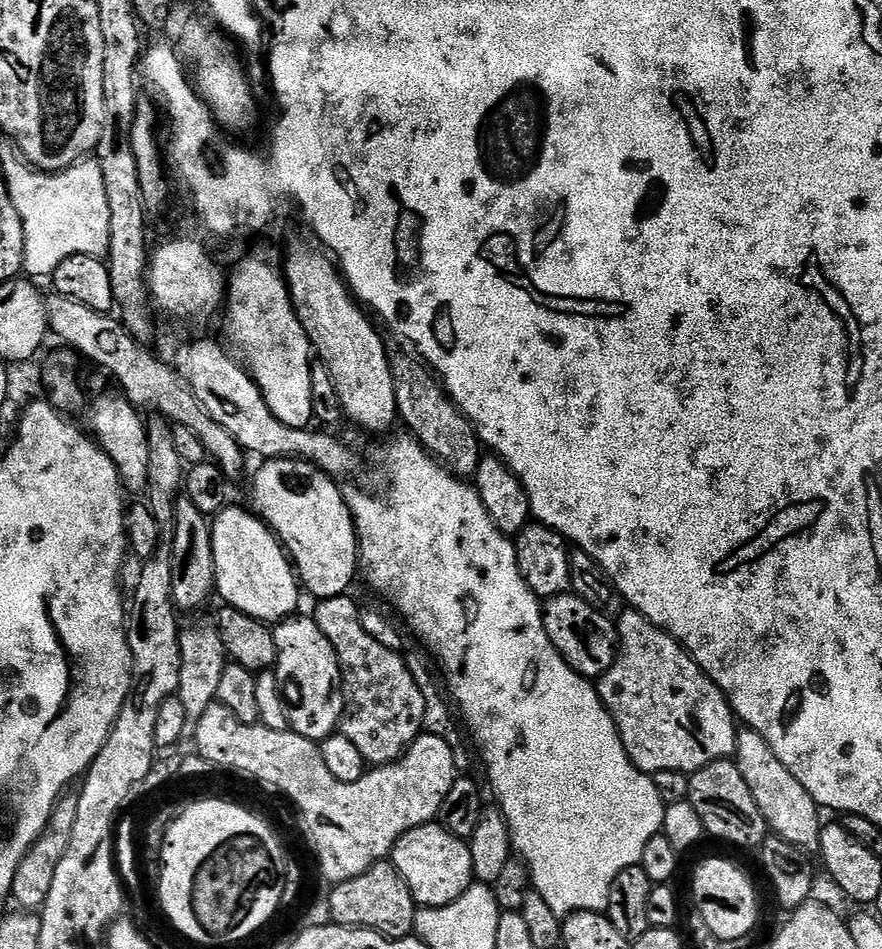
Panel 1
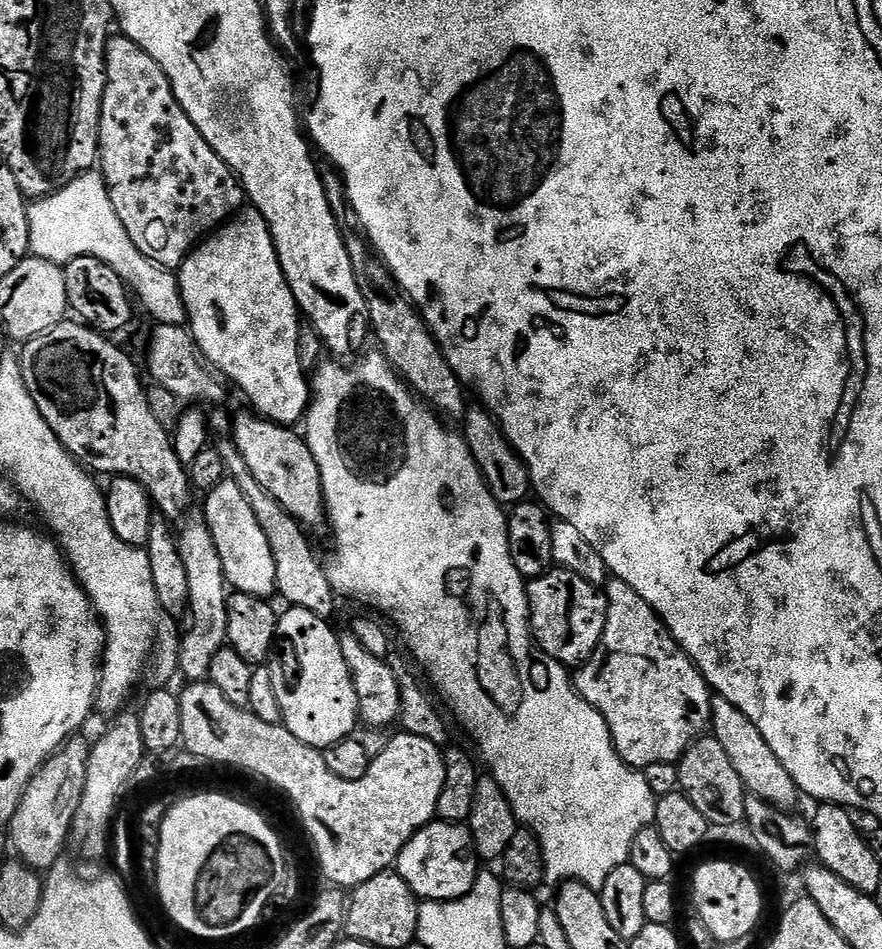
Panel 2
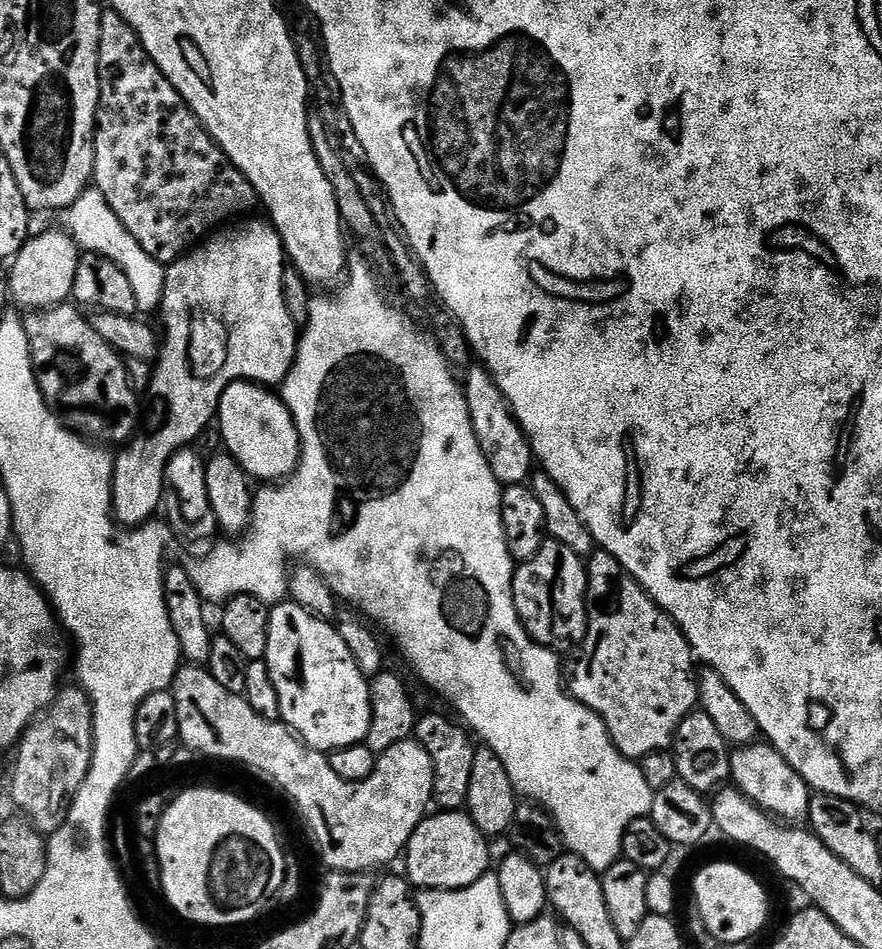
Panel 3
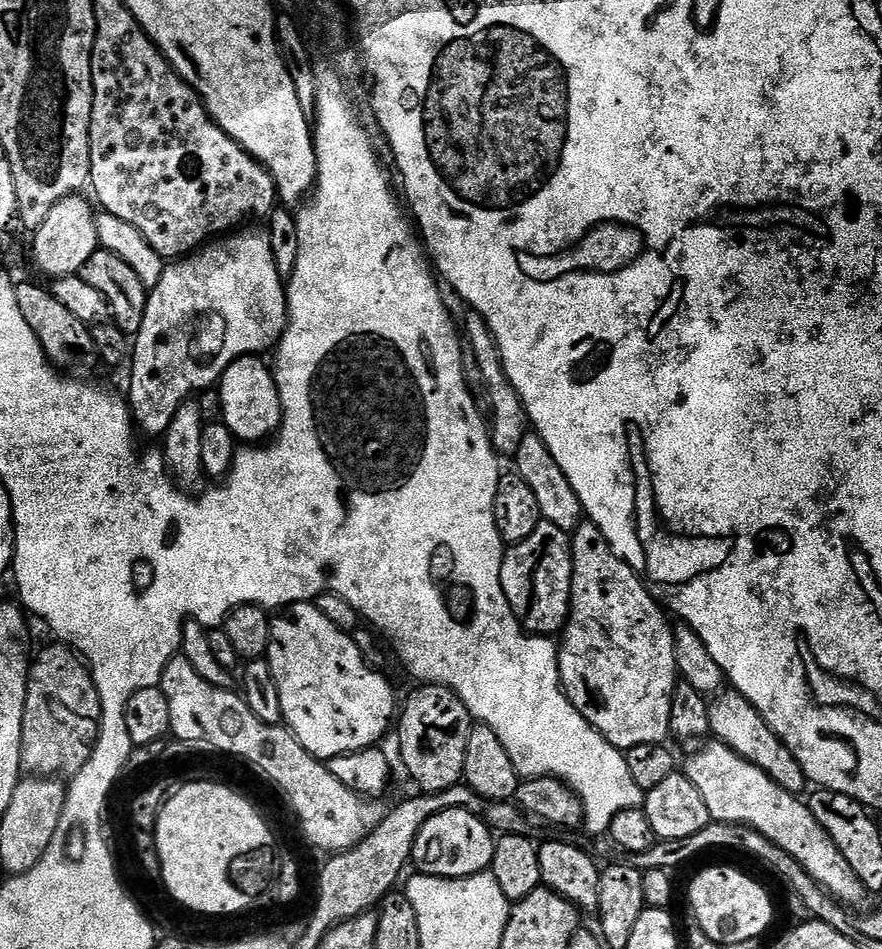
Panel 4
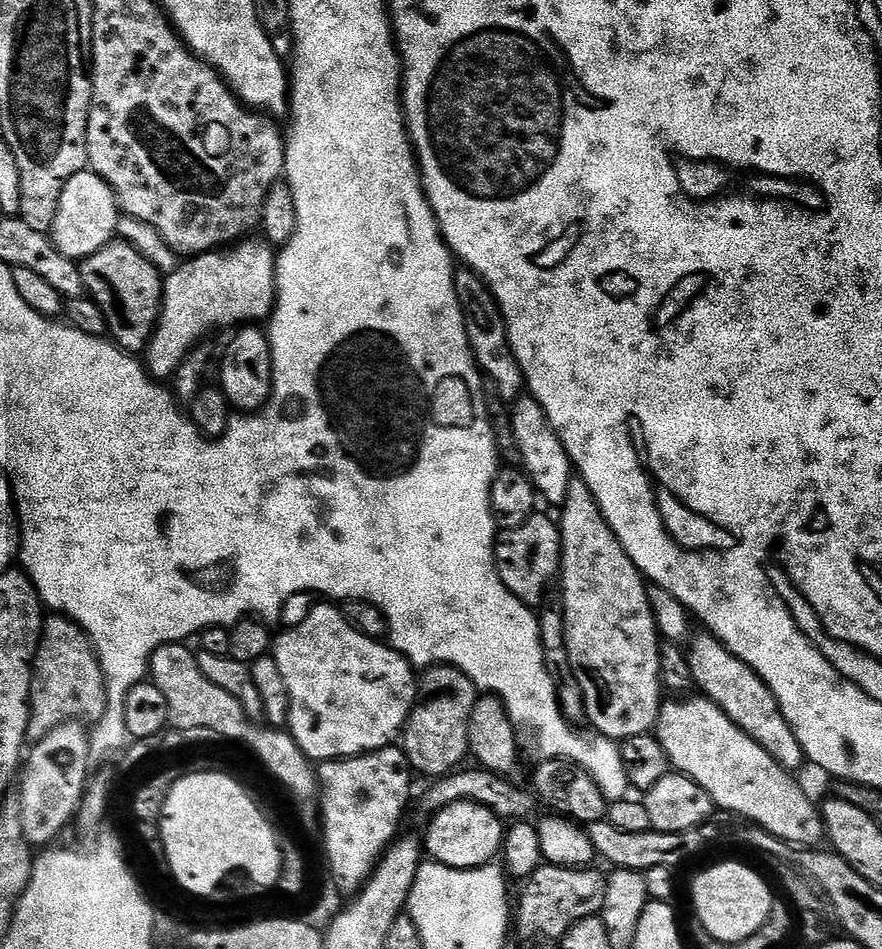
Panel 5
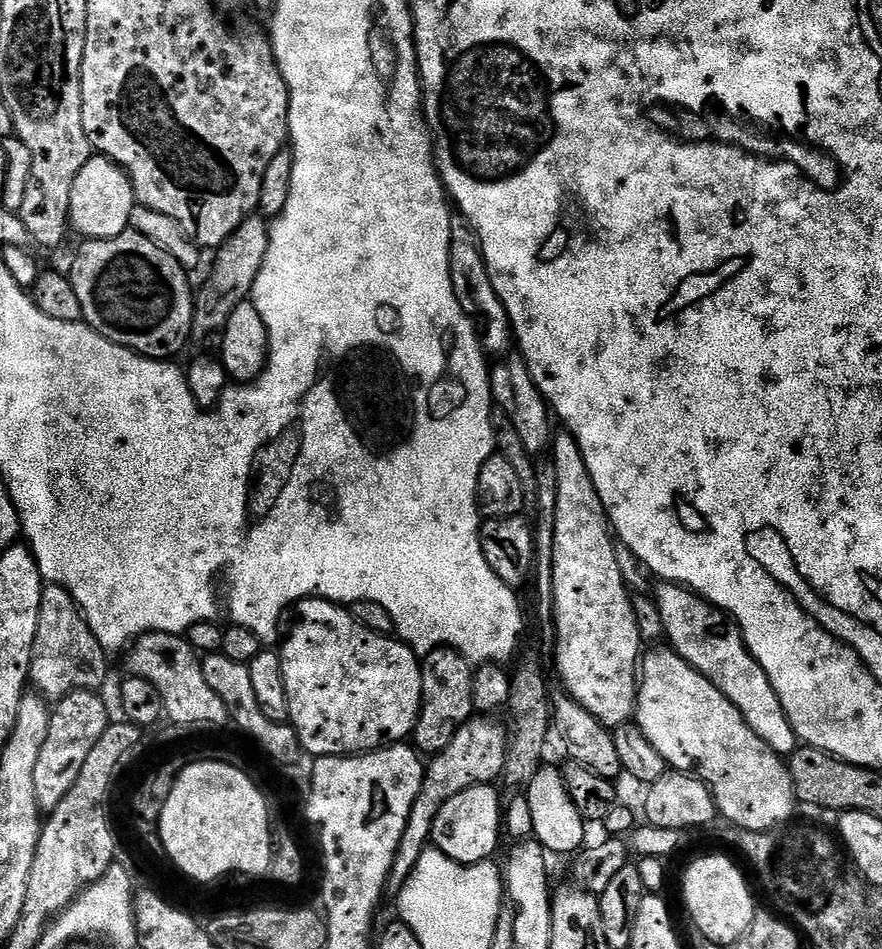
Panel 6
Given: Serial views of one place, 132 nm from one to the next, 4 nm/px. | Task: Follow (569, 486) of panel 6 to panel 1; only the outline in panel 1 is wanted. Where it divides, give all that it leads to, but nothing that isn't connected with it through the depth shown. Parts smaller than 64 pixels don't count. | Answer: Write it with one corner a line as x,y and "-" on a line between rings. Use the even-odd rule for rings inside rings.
635,610
621,612
615,625
618,637
616,661
599,677
598,691
634,766
649,774
658,770
691,774
702,770
702,766
710,766
710,762
735,757
738,720
732,706
721,688
696,665
684,645

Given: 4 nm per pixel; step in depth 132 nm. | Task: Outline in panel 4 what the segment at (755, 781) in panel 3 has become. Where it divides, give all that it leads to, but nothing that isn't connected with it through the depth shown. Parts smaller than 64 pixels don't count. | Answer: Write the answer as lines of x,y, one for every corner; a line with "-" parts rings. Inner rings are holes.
724,690
709,703
711,735
719,743
734,750
744,760
758,766
771,780
778,782
786,791
793,794
803,793
806,777
802,766
794,754
774,734
774,730
762,718
762,714
742,693
735,690

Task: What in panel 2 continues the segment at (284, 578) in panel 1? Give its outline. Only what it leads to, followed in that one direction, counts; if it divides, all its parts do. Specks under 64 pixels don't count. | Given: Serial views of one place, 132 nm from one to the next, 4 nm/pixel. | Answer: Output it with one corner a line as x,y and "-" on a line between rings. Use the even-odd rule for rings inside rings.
225,478
210,488
204,498
202,519
214,538
214,546
218,546
224,579
237,592
271,597
276,592
274,554
266,534
262,534
262,526
258,526
258,518
254,518
254,510
250,510
250,502
246,502
246,494
238,490
232,479

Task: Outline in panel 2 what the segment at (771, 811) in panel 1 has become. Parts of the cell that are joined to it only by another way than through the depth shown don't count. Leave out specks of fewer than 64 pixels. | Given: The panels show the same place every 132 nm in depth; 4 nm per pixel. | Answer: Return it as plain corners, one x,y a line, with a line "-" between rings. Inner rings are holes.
713,695
710,732
718,742
722,742
722,750
726,750
734,770
738,770
738,778
742,778
745,789
751,795
759,797
768,804
775,804
777,808
788,810
793,807
791,804
795,802
796,796
798,797
794,778
790,778
786,766
778,762
778,754
770,750
758,726
754,726
754,722
750,722
750,718
746,718
746,714
738,710
738,706
734,706
726,698

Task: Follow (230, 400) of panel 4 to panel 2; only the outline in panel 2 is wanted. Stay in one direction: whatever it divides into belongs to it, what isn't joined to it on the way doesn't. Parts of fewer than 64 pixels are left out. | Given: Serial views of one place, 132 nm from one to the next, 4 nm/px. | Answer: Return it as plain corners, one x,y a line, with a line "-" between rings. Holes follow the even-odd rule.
251,411
244,412
232,424
230,439
236,449
246,458
246,466
254,473
254,478
282,502
282,506
301,525
316,524
325,519
324,491
320,481
318,462
310,454
307,439
291,427
266,420
-
249,412
249,413
248,413
-
252,415
252,416
251,416
-
297,432
297,433
296,433

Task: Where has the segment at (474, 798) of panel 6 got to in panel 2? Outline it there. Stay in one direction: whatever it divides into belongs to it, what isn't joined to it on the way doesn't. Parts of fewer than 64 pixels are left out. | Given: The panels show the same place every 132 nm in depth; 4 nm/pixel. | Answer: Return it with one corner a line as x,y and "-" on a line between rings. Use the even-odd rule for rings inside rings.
433,822
425,824
419,832
414,833
406,842
406,846
400,849
400,857
394,865
395,871
414,890
414,894
421,901
425,900
457,900
462,898
474,886
478,875
478,857
476,844
472,840
472,834
467,827
456,822

